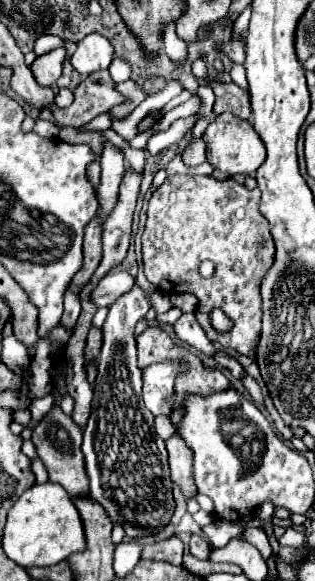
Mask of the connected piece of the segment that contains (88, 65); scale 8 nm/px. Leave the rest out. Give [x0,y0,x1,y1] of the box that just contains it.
[71,34,113,76]

